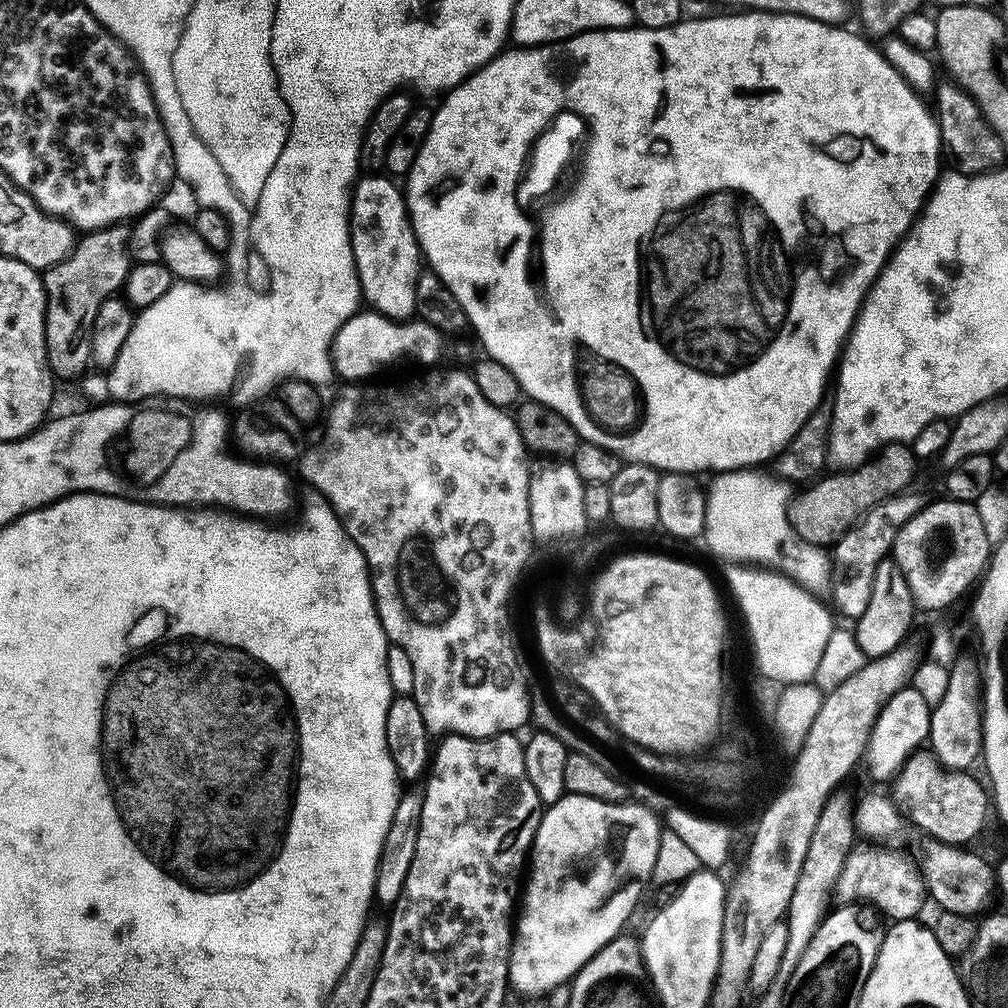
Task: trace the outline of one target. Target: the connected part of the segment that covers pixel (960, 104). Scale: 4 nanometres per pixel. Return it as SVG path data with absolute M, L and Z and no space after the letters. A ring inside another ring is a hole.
M947 82L935 89L940 125L940 143L943 151L952 155L955 171L964 172L968 176L981 176L983 172L997 171L1005 163L1006 149L992 132L979 108L960 86ZM1004 160L1004 161L1003 161Z

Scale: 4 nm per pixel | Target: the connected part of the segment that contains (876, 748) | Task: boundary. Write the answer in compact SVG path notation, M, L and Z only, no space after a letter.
M905 686L894 693L881 710L868 738L866 760L872 763L874 779L891 781L895 777L904 761L923 745L920 743L929 739L933 715L933 709L915 686Z

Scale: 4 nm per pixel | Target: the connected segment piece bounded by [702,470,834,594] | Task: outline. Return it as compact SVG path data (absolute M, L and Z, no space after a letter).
M737 470L721 472L715 477L709 488L706 488L706 503L704 505L704 522L702 536L708 539L708 548L716 556L724 560L732 560L736 566L759 566L764 570L777 572L788 577L794 584L807 589L812 594L829 591L830 581L834 576L834 568L830 563L823 547L806 542L792 529L788 520L788 506L790 503L789 485L775 474L760 472L764 470Z

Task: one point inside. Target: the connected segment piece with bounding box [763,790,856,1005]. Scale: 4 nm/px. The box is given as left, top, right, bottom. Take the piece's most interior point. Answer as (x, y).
(832, 840)

